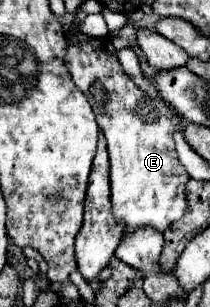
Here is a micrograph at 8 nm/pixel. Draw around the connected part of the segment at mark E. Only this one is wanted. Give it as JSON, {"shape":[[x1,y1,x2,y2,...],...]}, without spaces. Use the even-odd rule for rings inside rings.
{"shape":[[106,42,70,44,64,62,74,84,88,98,108,142,114,218,124,226,124,232,134,232,138,228,164,232,188,210,184,188,190,176,176,156,174,142,180,116,164,102,152,100,142,92,140,86,124,74,114,50,116,48]]}

